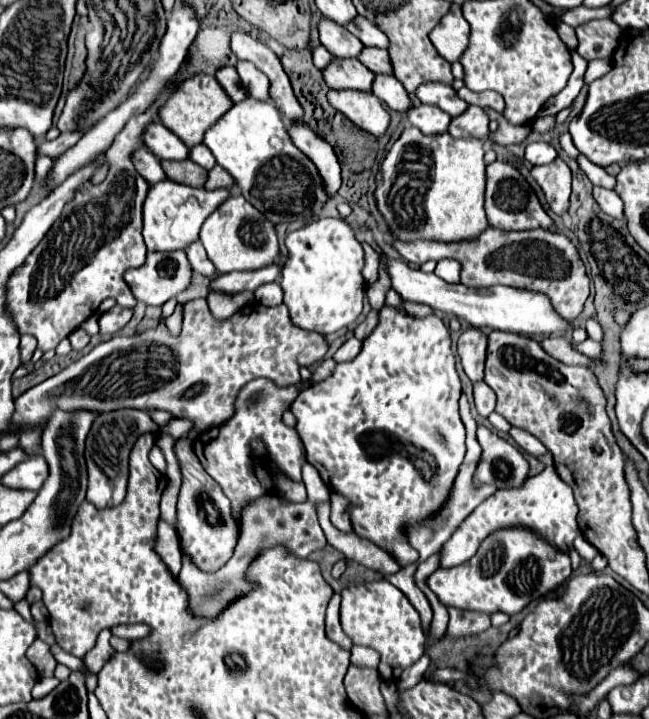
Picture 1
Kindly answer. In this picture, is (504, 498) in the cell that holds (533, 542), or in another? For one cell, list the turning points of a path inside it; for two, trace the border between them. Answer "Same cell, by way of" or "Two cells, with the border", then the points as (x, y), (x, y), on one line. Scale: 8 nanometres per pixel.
Two cells, with the border (484, 540), (491, 533), (497, 531), (497, 529), (526, 525), (527, 527), (539, 530), (539, 533), (559, 551), (568, 552)

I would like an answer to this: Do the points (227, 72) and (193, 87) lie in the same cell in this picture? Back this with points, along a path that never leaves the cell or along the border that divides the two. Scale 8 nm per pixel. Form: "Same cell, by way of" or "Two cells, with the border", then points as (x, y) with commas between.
Two cells, with the border (215, 76), (218, 84), (221, 85), (234, 104)

